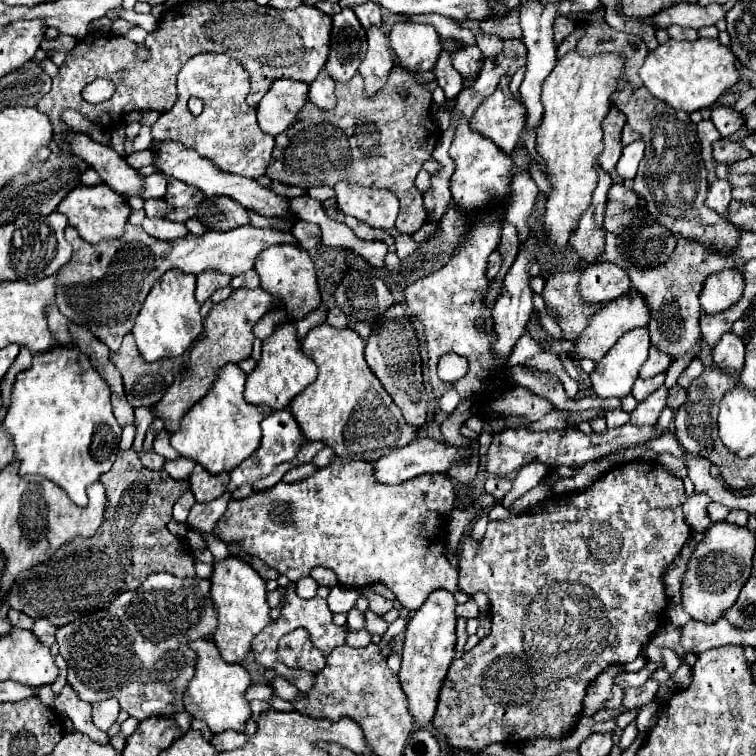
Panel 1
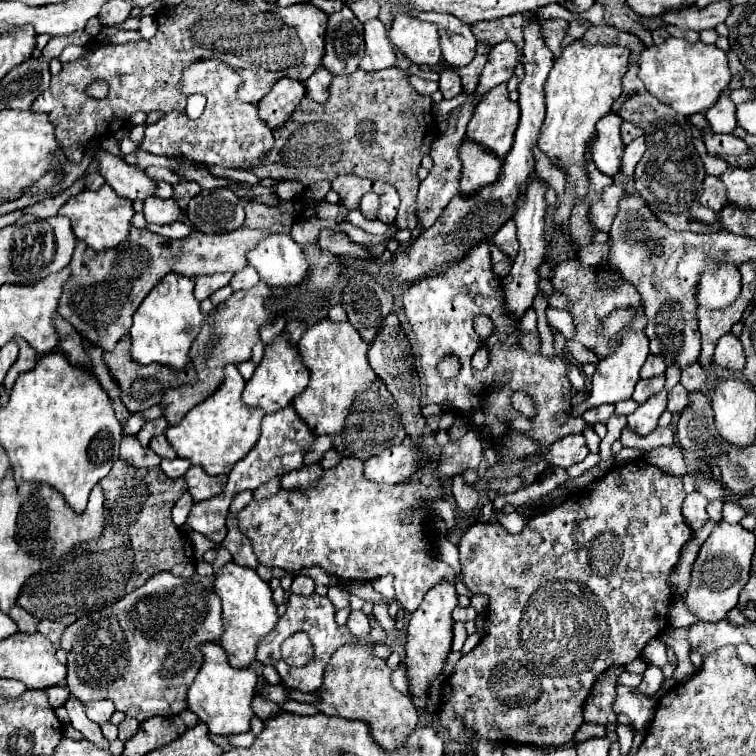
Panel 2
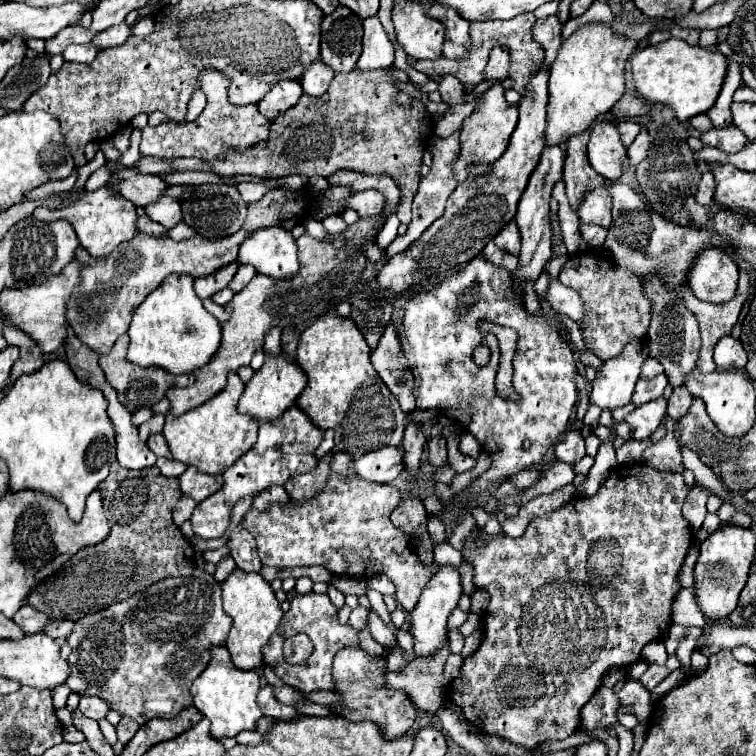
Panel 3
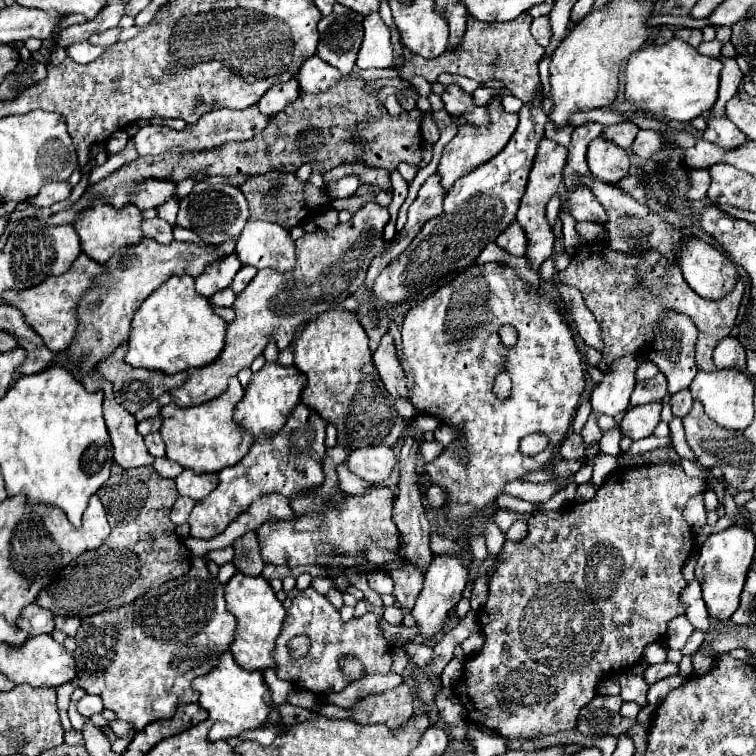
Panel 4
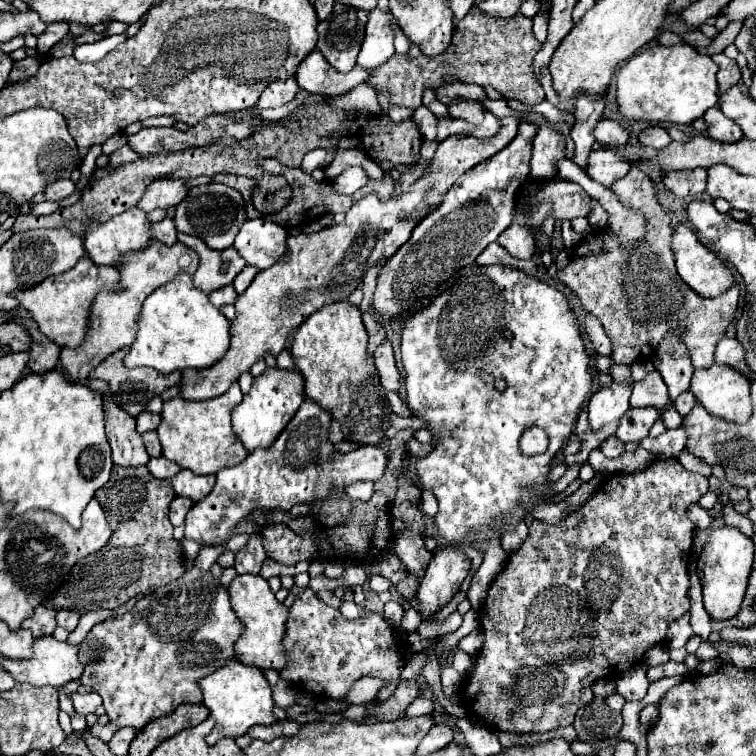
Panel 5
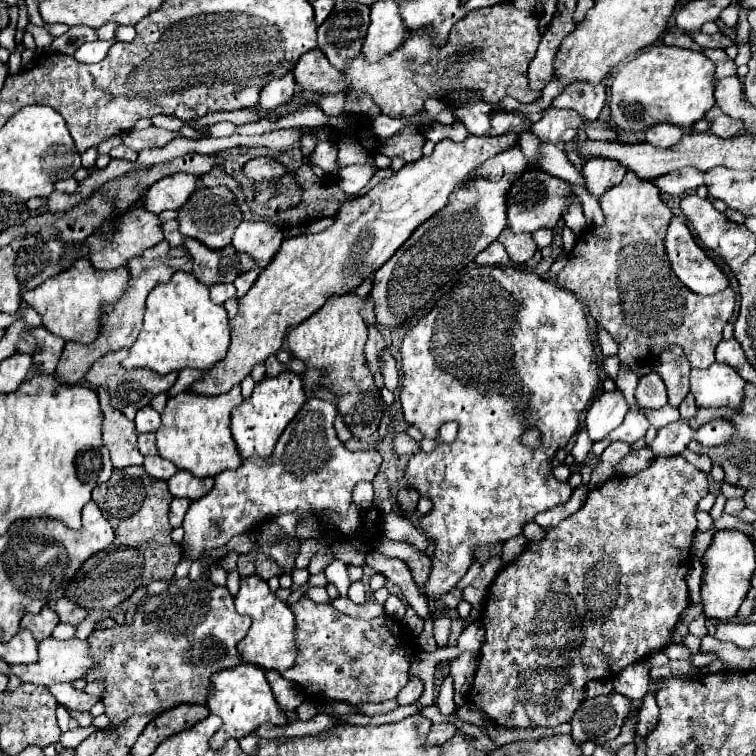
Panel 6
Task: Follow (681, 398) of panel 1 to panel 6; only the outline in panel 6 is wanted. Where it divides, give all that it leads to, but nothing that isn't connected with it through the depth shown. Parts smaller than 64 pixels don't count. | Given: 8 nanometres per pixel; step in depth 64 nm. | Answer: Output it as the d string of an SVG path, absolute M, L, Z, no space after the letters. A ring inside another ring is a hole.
M688 394L684 400L682 400L682 404L680 404L680 416L682 416L682 420L690 420L690 418L694 418L694 414L696 414L696 404L694 404L694 400L692 400L692 394Z

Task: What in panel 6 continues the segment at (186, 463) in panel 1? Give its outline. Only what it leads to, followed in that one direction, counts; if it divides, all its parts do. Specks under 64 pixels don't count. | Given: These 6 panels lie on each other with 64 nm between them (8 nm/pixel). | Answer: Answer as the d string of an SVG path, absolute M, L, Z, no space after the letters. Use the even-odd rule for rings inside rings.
M148 456L142 466L148 472L148 476L152 476L156 480L168 480L170 476L174 476L178 472L178 468L172 462L168 462L160 456Z

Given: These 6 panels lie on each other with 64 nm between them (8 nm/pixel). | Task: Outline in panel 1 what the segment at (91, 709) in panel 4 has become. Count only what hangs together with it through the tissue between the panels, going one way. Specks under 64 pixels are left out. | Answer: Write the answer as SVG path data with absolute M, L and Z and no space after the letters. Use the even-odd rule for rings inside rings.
M112 698L92 704L92 720L94 720L94 724L96 724L100 730L104 730L104 732L116 722L118 712L120 712L120 706L118 706L116 700L112 700Z

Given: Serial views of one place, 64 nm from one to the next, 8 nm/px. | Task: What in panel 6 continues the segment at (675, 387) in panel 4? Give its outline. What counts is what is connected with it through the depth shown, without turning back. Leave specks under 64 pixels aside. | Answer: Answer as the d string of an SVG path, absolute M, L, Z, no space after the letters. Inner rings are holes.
M668 346L664 354L660 354L660 358L656 360L654 370L662 376L668 388L668 404L678 408L684 396L690 392L690 384L688 384L690 364L684 352L678 346Z

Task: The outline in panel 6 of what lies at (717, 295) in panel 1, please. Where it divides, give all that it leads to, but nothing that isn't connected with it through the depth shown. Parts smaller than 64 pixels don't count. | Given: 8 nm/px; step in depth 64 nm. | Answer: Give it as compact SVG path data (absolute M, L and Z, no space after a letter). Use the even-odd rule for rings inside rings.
M672 216L672 222L666 228L666 238L664 238L664 248L668 262L672 266L672 272L680 278L680 282L690 288L694 294L716 294L728 286L728 278L724 272L704 254L704 250L694 242L686 222L678 216Z

